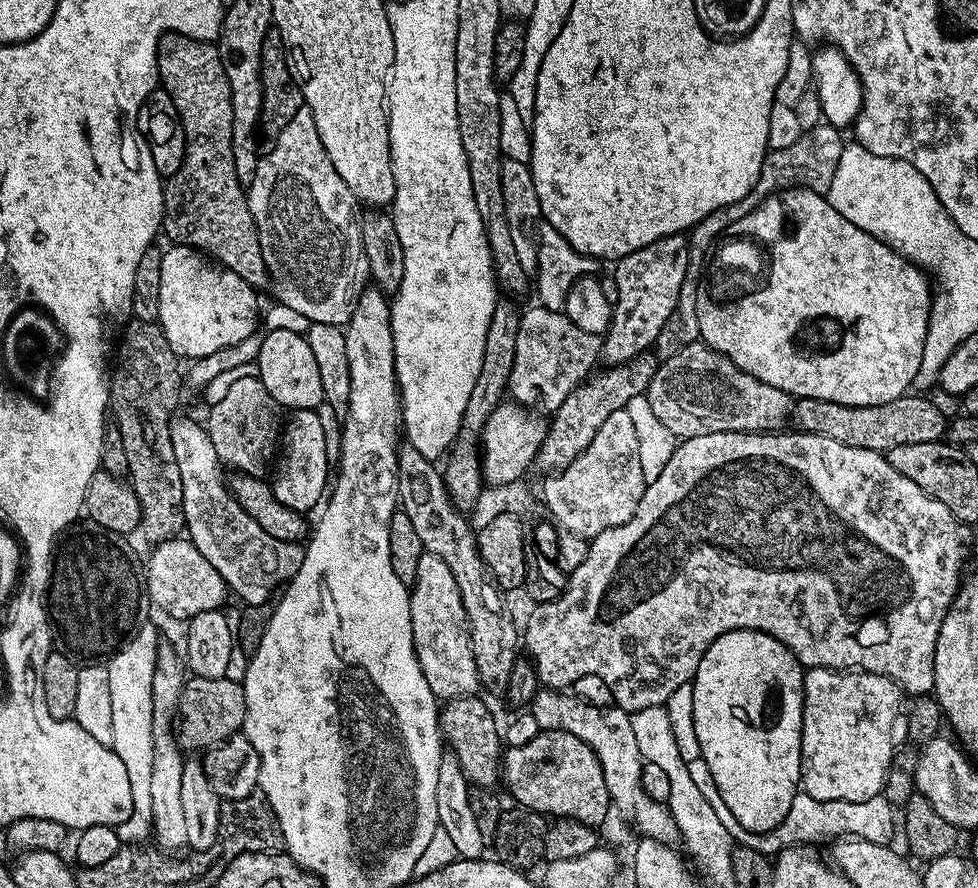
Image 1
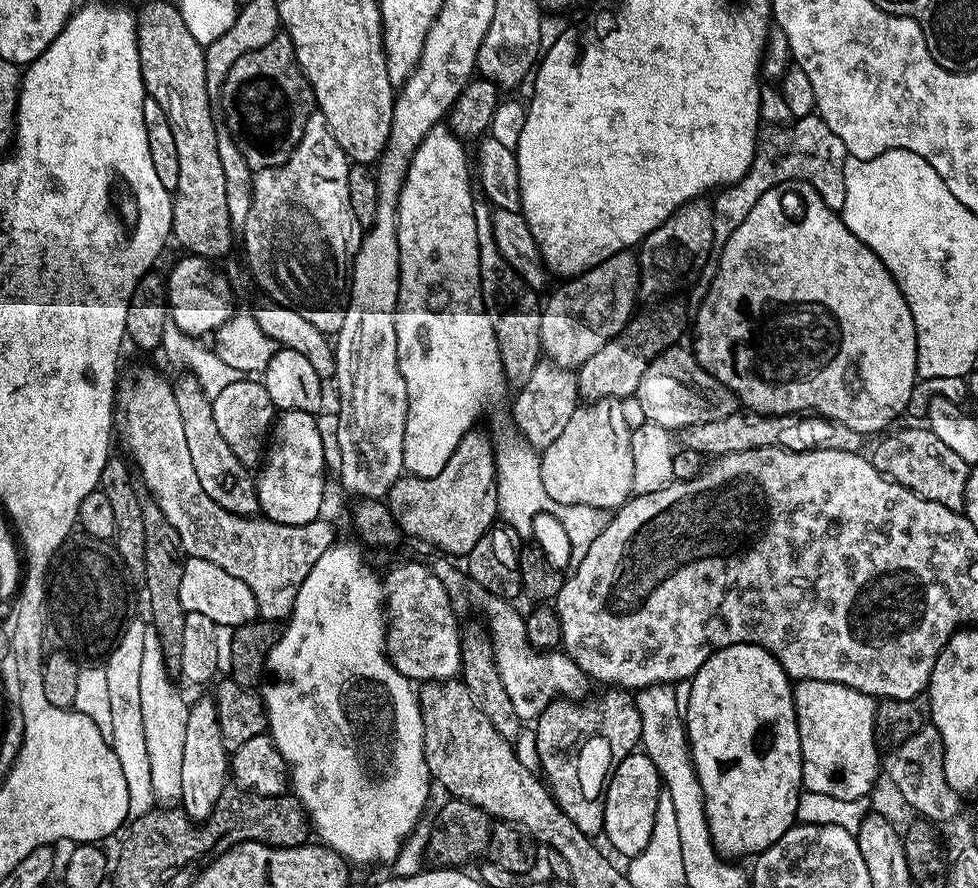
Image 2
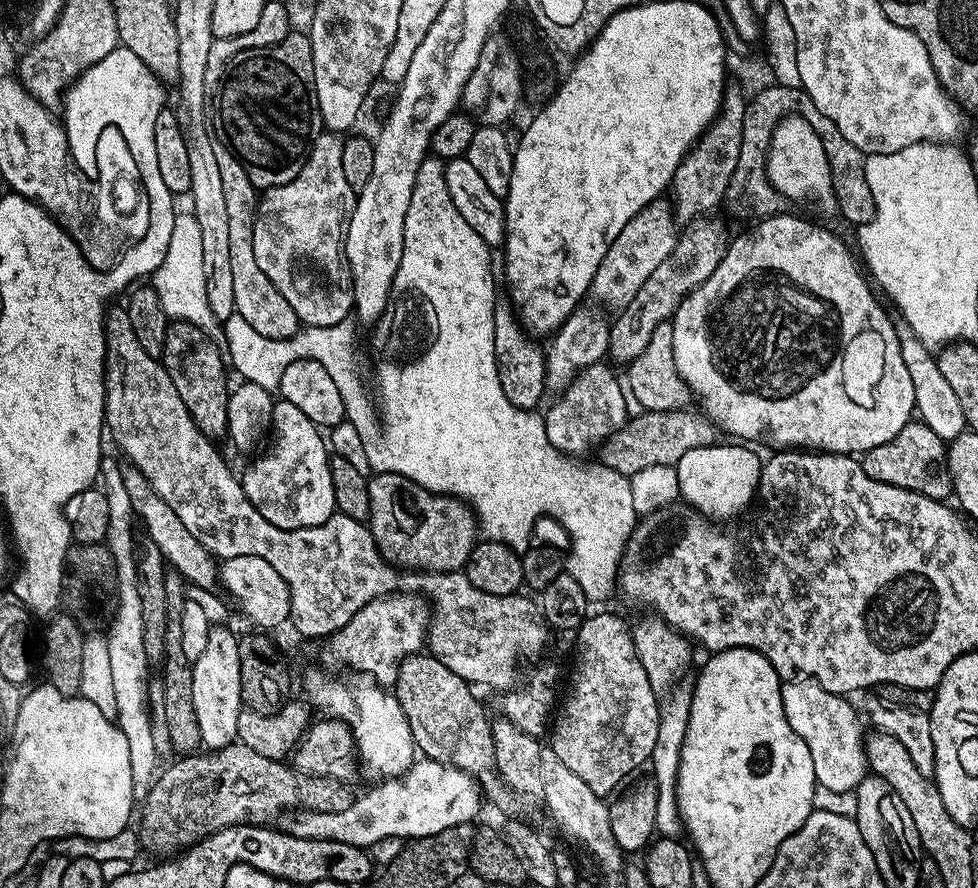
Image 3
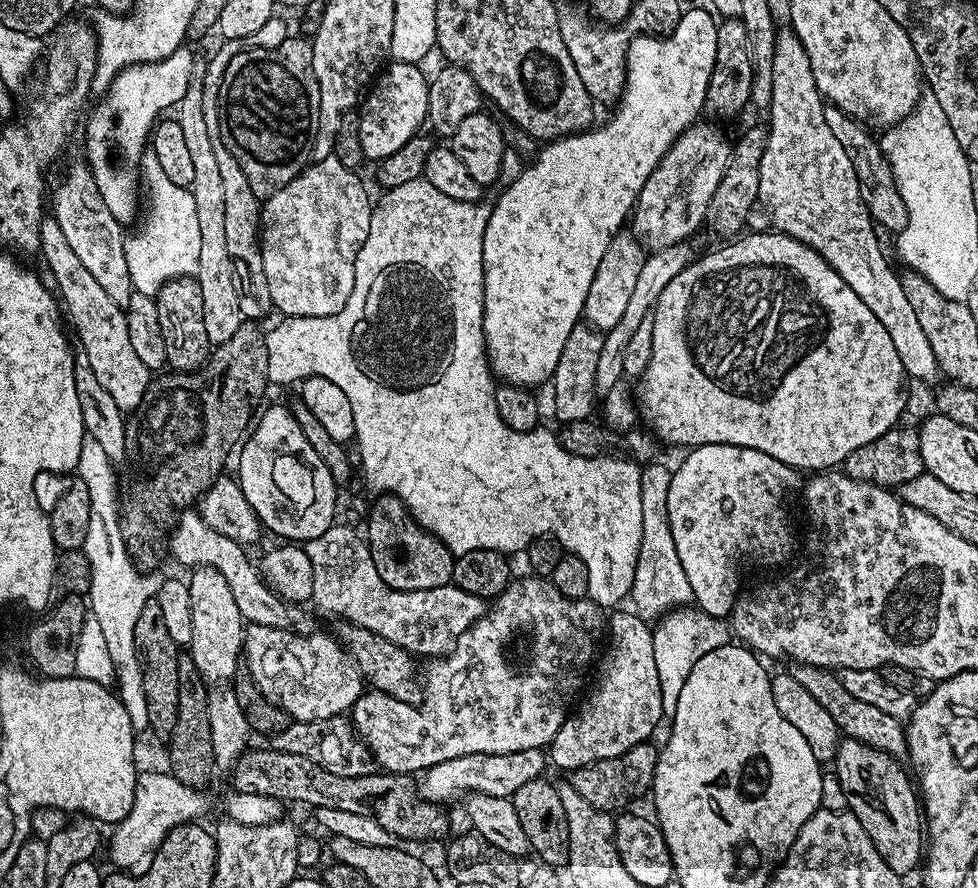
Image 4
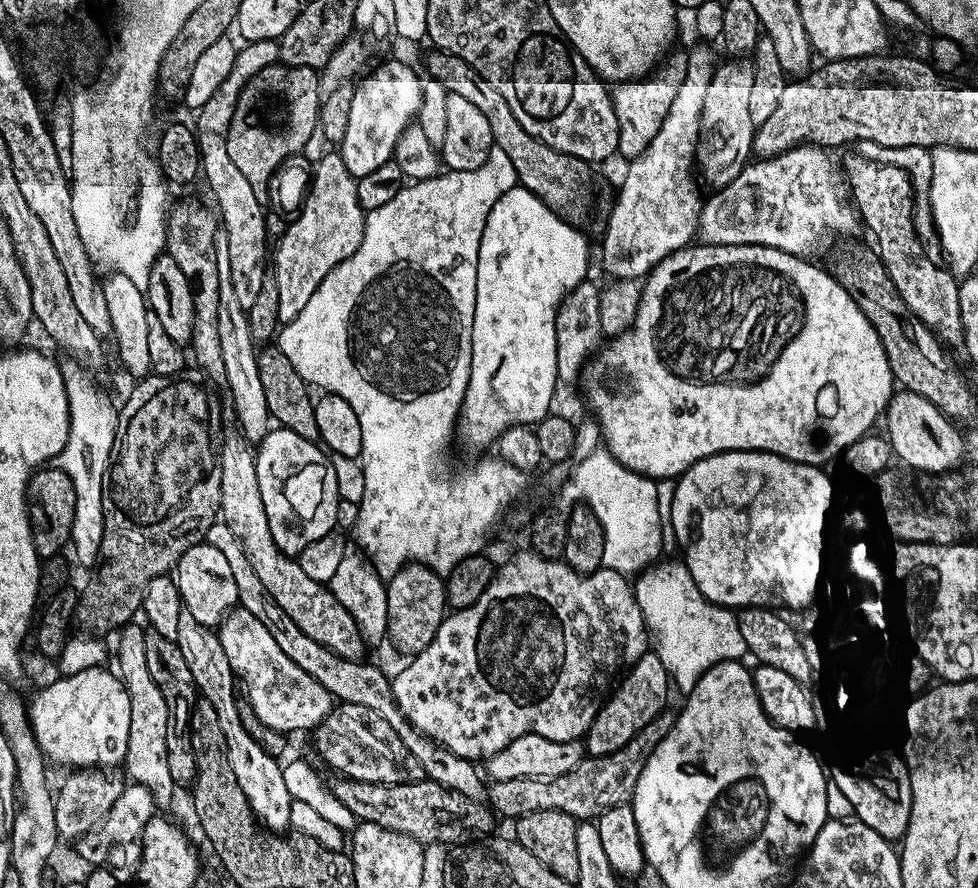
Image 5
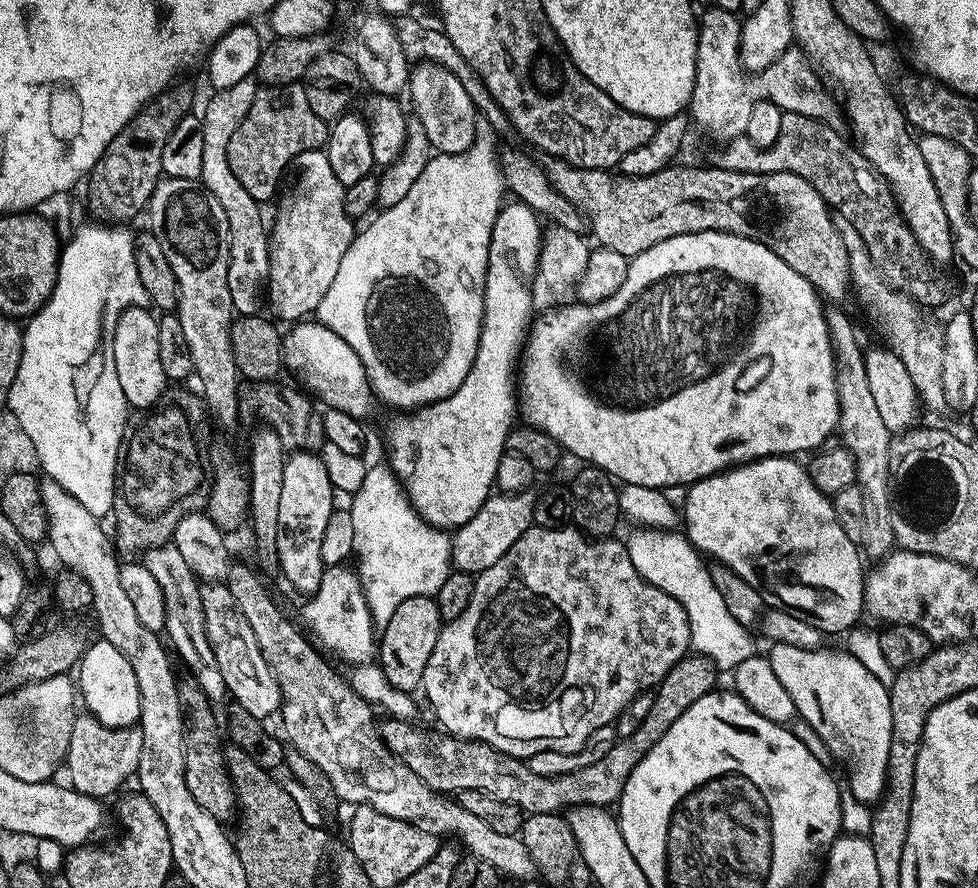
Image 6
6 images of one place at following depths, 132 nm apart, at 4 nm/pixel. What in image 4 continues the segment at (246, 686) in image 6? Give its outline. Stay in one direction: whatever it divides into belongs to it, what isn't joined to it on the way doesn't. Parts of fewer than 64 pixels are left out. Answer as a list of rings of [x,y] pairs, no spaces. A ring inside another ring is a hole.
[[[248,624],[244,630],[243,663],[247,664],[258,690],[271,704],[286,710],[286,714],[297,720],[321,720],[347,713],[354,702],[366,691],[364,677],[356,664],[344,651],[343,644],[335,635],[316,632],[312,637],[299,636],[288,628],[275,628],[261,624]]]

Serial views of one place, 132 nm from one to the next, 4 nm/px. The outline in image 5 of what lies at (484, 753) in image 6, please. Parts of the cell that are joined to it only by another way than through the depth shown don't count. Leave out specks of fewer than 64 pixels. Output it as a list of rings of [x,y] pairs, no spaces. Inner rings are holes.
[[[337,703],[332,713],[316,725],[314,735],[317,754],[336,774],[343,773],[340,771],[348,768],[347,775],[351,779],[365,780],[371,784],[394,784],[398,777],[408,782],[425,779],[418,758],[409,754],[408,747],[404,745],[394,726],[390,726],[390,722],[382,718],[382,714],[377,714],[366,706]],[[665,710],[656,716],[622,750],[614,750],[605,756],[588,756],[580,761],[574,770],[558,774],[558,778],[535,780],[534,778],[510,778],[509,780],[492,780],[486,788],[486,798],[497,813],[511,818],[519,818],[538,810],[562,810],[578,822],[595,821],[604,811],[619,804],[627,804],[638,786],[638,774],[646,766],[650,754],[666,738],[674,726],[676,716]]]

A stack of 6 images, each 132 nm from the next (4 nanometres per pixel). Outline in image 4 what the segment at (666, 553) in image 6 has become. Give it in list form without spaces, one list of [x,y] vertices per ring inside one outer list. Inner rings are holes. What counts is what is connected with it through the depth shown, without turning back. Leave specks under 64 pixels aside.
[[[695,606],[675,609],[655,625],[654,662],[658,665],[658,686],[662,690],[662,710],[665,717],[671,718],[678,706],[678,694],[682,694],[682,685],[690,678],[690,670],[698,658],[718,650],[718,646],[729,643],[730,624],[727,619],[701,612]]]

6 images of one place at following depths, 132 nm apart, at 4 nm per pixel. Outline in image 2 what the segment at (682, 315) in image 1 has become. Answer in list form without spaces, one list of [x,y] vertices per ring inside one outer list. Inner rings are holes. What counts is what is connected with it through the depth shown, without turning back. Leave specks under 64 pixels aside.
[[[806,116],[789,123],[787,126],[765,127],[759,133],[756,141],[756,153],[750,170],[736,184],[730,184],[727,188],[715,193],[714,238],[716,244],[722,246],[728,241],[730,234],[734,234],[734,230],[738,230],[738,226],[742,226],[742,222],[746,222],[746,214],[750,214],[750,210],[756,205],[758,198],[762,198],[762,194],[766,194],[766,190],[770,190],[778,184],[787,184],[789,180],[807,180],[808,183],[816,187],[828,209],[843,209],[846,202],[844,164],[848,161],[848,158],[849,154],[846,146],[842,146],[842,138],[838,138],[834,134],[834,130],[830,130],[830,126],[826,126],[826,122],[819,118],[813,119],[812,116]]]

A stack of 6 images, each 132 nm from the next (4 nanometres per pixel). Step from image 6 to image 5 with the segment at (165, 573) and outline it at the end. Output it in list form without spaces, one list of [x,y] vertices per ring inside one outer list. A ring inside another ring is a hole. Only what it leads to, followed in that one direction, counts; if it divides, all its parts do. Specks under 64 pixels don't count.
[[[184,611],[178,618],[175,641],[182,650],[182,658],[186,658],[186,666],[190,666],[190,674],[194,674],[197,693],[208,700],[218,714],[218,726],[222,726],[224,752],[228,756],[230,770],[234,770],[234,778],[253,817],[265,829],[273,828],[268,830],[276,834],[283,833],[287,829],[284,827],[292,820],[292,808],[294,809],[292,795],[290,790],[286,790],[286,782],[282,779],[284,769],[277,757],[266,754],[266,750],[262,750],[262,746],[258,746],[258,742],[250,738],[246,726],[242,726],[242,718],[238,718],[238,681],[232,675],[232,667],[226,659],[226,650],[222,650],[219,635],[213,629],[194,622],[194,614]]]

